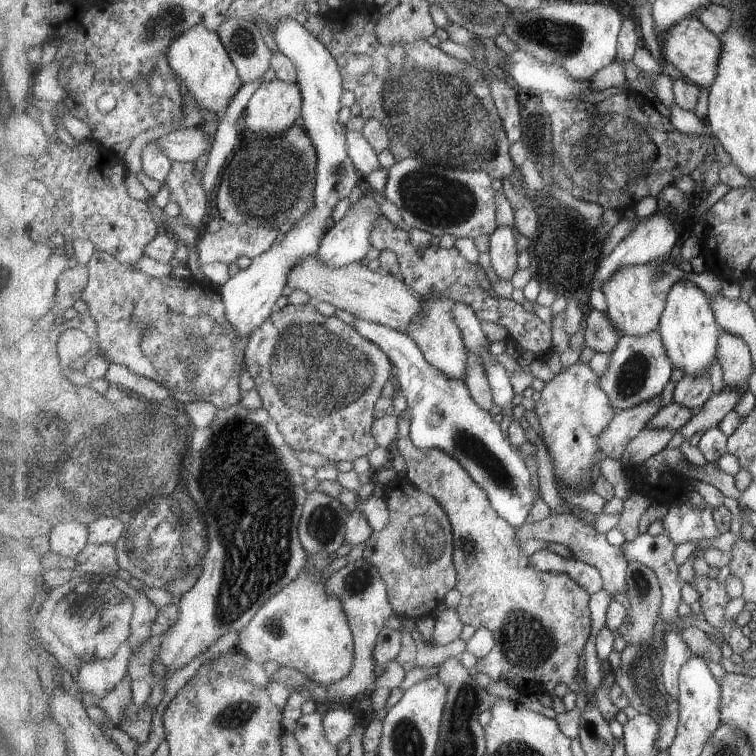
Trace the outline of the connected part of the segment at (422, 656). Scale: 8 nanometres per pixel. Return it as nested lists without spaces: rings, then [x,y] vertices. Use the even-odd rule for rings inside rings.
[[[418,630],[410,634],[410,637],[415,644],[415,666],[422,668],[433,668],[467,650],[466,642],[460,638],[451,644],[434,647],[424,642]]]

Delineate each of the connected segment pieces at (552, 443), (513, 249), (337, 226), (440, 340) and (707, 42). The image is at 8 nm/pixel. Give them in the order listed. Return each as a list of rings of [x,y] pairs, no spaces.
[[[577,362],[556,375],[541,394],[534,412],[539,419],[557,482],[561,480],[565,486],[589,488],[593,483],[591,468],[597,452],[601,451],[601,434],[615,417],[612,399],[601,388],[600,376],[585,362]]]
[[[511,226],[499,227],[497,231],[490,236],[490,256],[492,258],[492,267],[501,278],[511,280],[511,277],[519,268],[517,268],[517,256],[520,250],[518,242],[521,237]]]
[[[363,195],[353,206],[351,206],[346,215],[339,222],[332,224],[326,236],[323,238],[318,257],[325,266],[341,268],[359,263],[363,260],[373,244],[371,244],[371,232],[373,226],[377,224],[377,218],[382,216],[382,210],[379,210],[379,202],[373,196]]]
[[[433,294],[433,298],[429,300],[424,298],[424,302],[425,314],[421,314],[421,318],[417,318],[406,333],[415,339],[431,366],[436,366],[437,370],[446,372],[449,378],[465,380],[467,368],[469,368],[469,354],[461,328],[457,326],[453,318],[453,304],[456,302],[453,302],[447,294]]]
[[[695,16],[684,18],[683,21],[678,22],[678,25],[673,26],[664,37],[661,36],[659,42],[661,58],[671,62],[688,81],[707,89],[715,82],[724,44],[722,38],[699,18]]]

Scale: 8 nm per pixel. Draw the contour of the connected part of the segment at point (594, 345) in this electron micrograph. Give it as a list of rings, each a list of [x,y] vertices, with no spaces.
[[[593,310],[588,314],[584,332],[586,346],[596,353],[611,354],[623,336],[613,326],[608,315],[599,310]]]

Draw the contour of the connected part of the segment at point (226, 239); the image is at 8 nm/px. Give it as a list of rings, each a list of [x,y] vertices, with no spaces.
[[[222,223],[218,232],[203,232],[196,250],[201,264],[231,264],[246,256],[255,259],[270,250],[277,240],[277,232],[271,226],[233,225]]]

